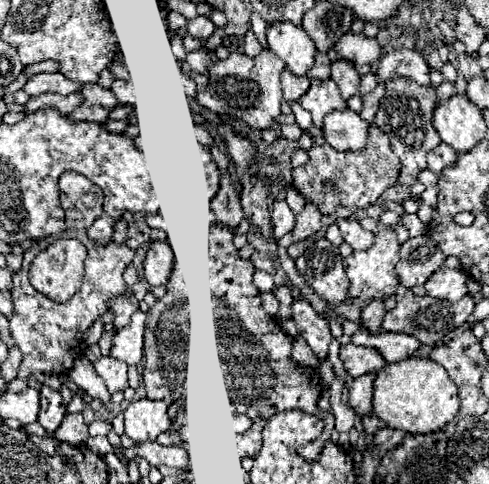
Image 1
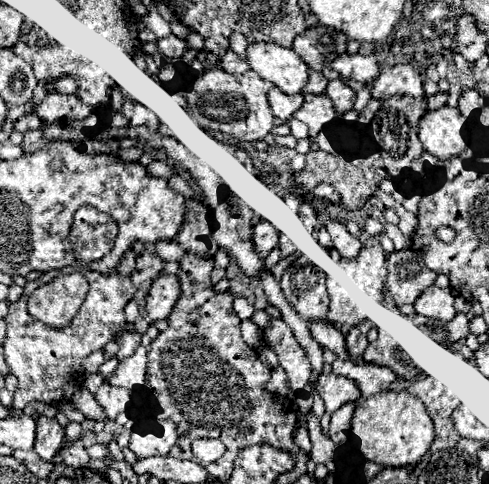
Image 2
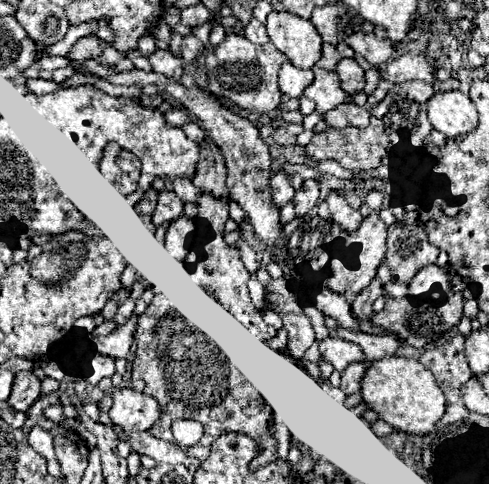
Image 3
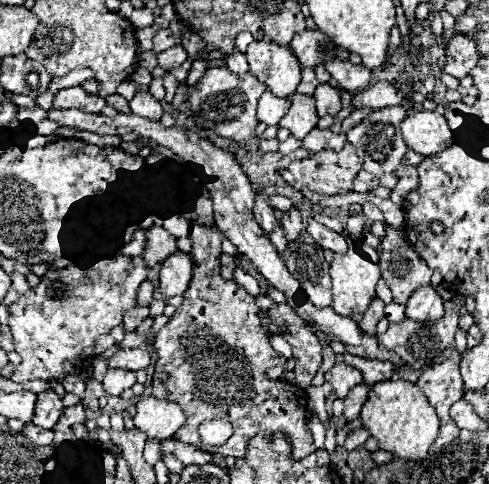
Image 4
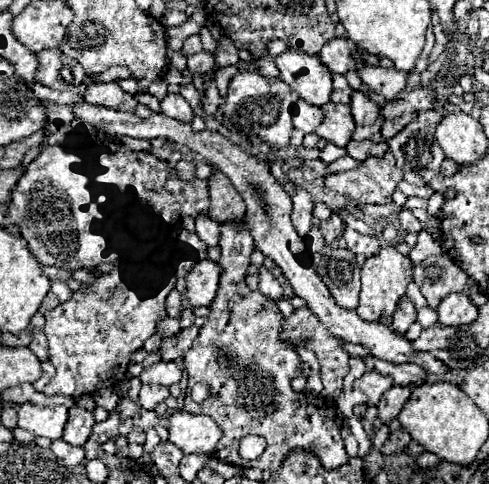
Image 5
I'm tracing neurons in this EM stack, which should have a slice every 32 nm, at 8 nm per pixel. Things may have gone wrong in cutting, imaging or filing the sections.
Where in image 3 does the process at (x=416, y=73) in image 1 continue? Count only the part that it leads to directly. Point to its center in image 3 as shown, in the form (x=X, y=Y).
(x=411, y=67)

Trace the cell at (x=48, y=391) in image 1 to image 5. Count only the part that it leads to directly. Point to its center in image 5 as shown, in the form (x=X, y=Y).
(x=79, y=428)

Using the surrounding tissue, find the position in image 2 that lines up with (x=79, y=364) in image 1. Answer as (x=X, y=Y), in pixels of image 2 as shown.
(x=79, y=392)

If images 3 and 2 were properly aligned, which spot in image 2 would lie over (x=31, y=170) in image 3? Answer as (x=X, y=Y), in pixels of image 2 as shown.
(x=27, y=213)

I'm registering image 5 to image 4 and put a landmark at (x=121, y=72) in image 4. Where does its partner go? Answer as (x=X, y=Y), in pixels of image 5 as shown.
(x=154, y=72)

